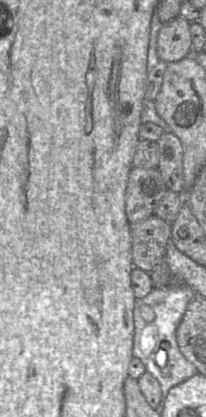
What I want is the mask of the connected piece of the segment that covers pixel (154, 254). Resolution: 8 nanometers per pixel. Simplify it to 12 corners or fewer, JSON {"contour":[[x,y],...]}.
{"contour":[[156,216],[131,224],[134,267],[165,260],[171,224]]}

